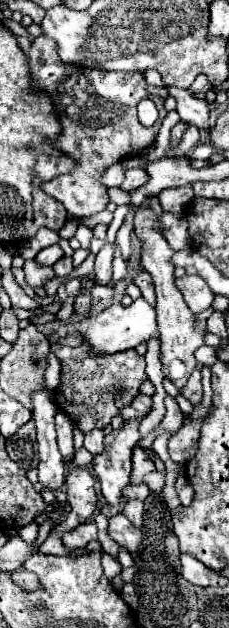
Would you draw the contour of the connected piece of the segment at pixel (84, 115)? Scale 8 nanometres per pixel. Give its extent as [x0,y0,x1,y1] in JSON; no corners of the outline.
[28,35,166,217]

